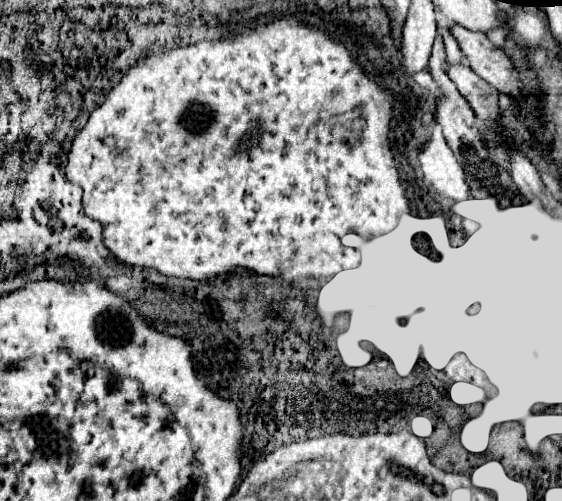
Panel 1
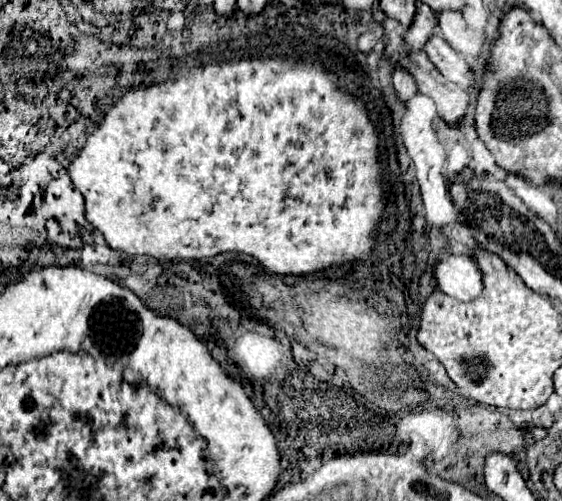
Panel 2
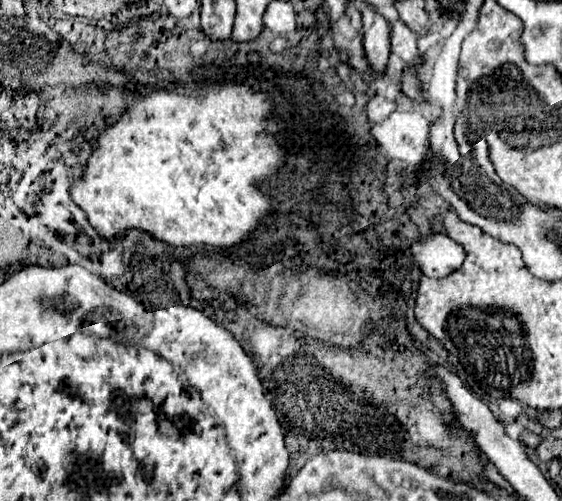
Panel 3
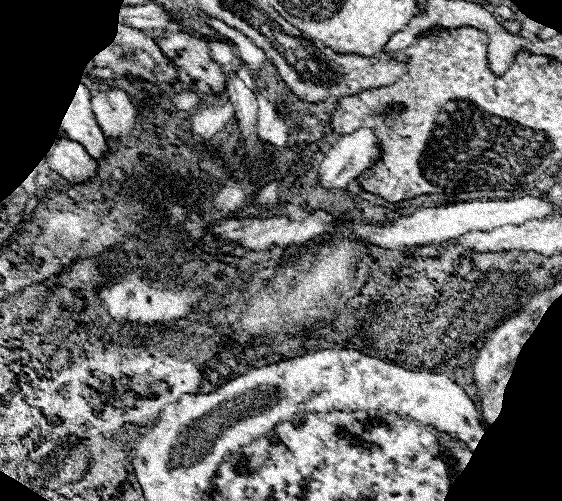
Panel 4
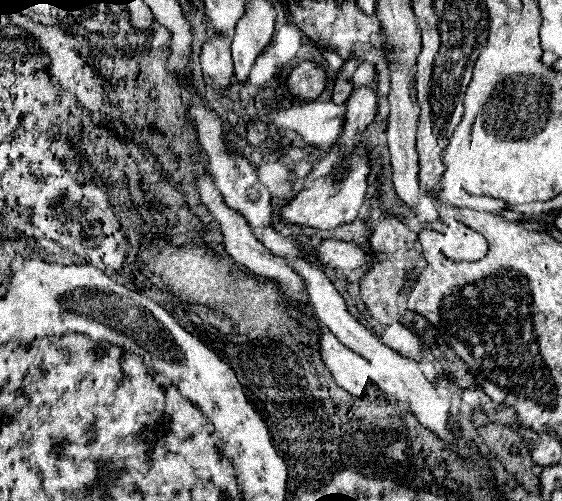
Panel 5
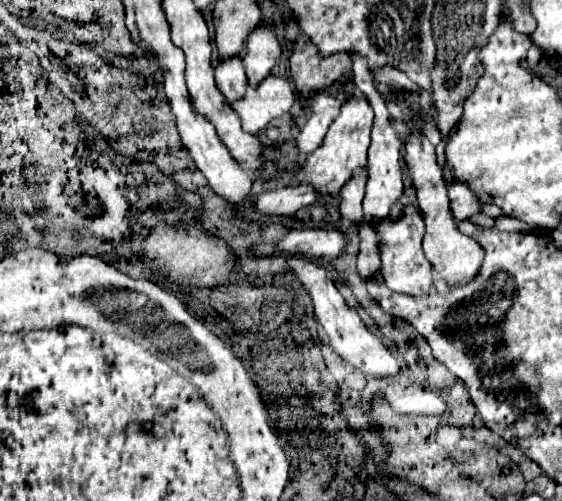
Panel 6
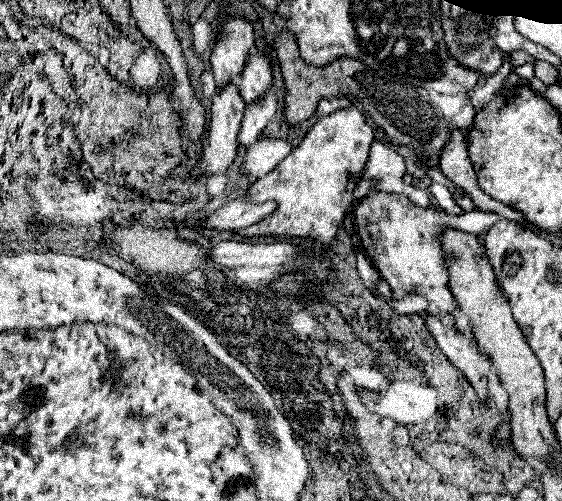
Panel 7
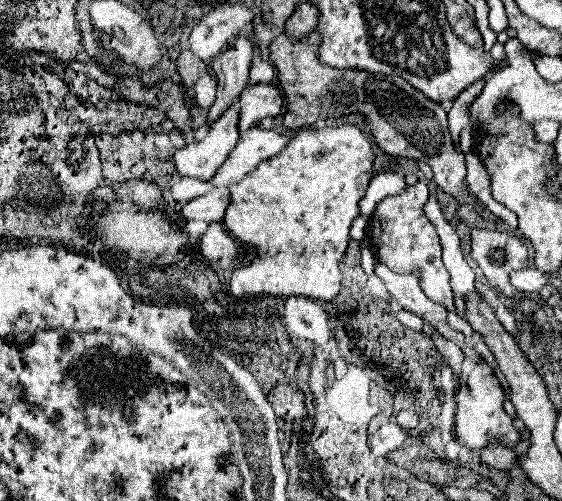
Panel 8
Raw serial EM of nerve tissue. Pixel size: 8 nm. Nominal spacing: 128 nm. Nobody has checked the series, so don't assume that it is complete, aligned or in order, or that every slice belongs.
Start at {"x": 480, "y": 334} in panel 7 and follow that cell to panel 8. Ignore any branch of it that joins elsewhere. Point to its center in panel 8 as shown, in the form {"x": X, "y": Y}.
{"x": 543, "y": 463}

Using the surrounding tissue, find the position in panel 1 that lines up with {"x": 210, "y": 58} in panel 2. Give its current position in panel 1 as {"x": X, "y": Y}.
{"x": 214, "y": 53}

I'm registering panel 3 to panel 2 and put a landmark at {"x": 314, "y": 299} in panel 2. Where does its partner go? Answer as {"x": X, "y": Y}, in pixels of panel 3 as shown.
{"x": 321, "y": 290}

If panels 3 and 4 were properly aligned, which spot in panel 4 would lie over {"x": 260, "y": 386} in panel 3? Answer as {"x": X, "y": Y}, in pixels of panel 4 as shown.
{"x": 374, "y": 363}

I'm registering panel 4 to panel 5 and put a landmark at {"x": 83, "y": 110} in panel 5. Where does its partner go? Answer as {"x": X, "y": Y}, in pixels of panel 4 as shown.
{"x": 43, "y": 315}

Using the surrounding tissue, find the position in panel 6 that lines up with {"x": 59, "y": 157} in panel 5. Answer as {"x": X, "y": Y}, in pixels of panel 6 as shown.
{"x": 65, "y": 143}

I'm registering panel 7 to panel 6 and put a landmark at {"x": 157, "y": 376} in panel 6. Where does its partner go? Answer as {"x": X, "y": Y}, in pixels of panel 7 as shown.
{"x": 155, "y": 368}

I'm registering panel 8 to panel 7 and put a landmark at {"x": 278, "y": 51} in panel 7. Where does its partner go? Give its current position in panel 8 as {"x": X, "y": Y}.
{"x": 286, "y": 53}

